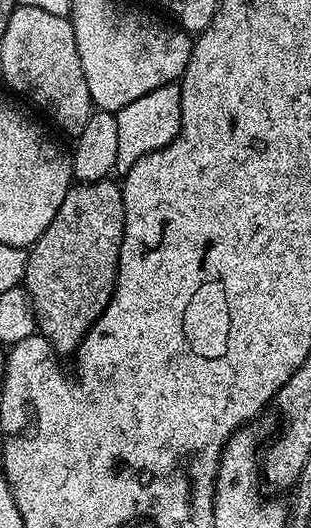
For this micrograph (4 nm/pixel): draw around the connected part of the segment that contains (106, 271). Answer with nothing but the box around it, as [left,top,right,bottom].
[23,179,125,354]

